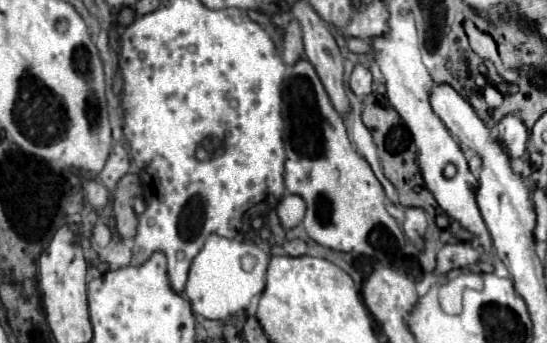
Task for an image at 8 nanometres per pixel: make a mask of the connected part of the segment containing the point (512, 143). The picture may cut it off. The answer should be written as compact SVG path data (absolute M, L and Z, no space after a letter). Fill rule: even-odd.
M505 115L497 123L497 137L505 143L511 157L521 157L527 143L527 127L517 115Z

